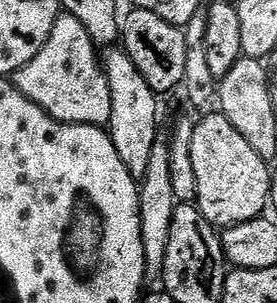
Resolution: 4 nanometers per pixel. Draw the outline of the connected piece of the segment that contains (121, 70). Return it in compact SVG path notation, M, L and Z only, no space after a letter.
M122 46L106 48L101 55L103 74L109 81L109 93L113 101L113 113L109 124L109 134L113 141L113 149L117 149L117 157L125 164L125 169L141 181L145 171L149 169L149 160L153 157L153 145L161 138L159 131L159 99L160 96L149 89L149 81L141 77L137 65L129 57Z

